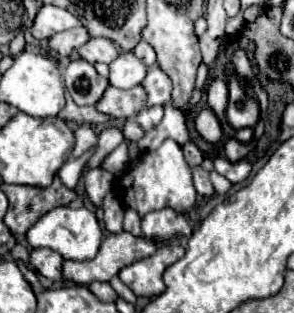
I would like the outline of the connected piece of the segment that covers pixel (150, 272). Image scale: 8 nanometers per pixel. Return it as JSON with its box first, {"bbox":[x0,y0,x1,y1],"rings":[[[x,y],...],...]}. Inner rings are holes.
{"bbox":[120,243,184,297],"rings":[[[166,243],[162,249],[158,249],[152,257],[140,259],[132,265],[126,265],[120,271],[120,279],[134,291],[134,295],[144,297],[156,297],[166,287],[162,281],[162,273],[168,265],[178,261],[184,255],[184,247],[180,243]]]}

